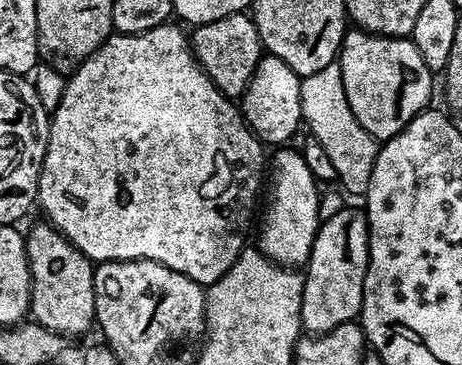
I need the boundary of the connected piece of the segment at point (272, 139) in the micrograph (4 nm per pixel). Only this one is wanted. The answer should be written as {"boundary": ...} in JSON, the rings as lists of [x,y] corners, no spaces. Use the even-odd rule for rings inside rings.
{"boundary":[[[264,54],[260,59],[245,93],[241,97],[241,110],[243,119],[247,122],[251,132],[258,137],[264,145],[287,145],[292,142],[291,138],[298,133],[303,123],[301,113],[301,76],[293,73],[285,61],[276,55]]]}

